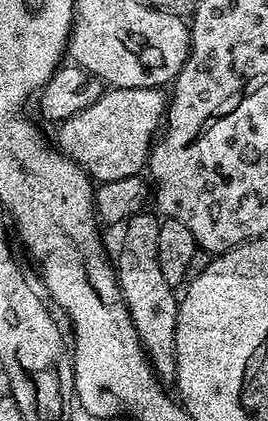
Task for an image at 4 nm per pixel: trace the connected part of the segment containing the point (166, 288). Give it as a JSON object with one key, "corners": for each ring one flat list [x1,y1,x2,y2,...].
{"corners":[[146,210,139,212,126,221,121,229,122,249,118,252,118,260,116,256,116,275,122,300,126,303,132,326,146,351,146,359,149,360,154,375,163,382,170,382,176,374,176,318,179,297,172,285,164,282,164,274,160,274,160,220,157,215,149,216,148,213]]}

